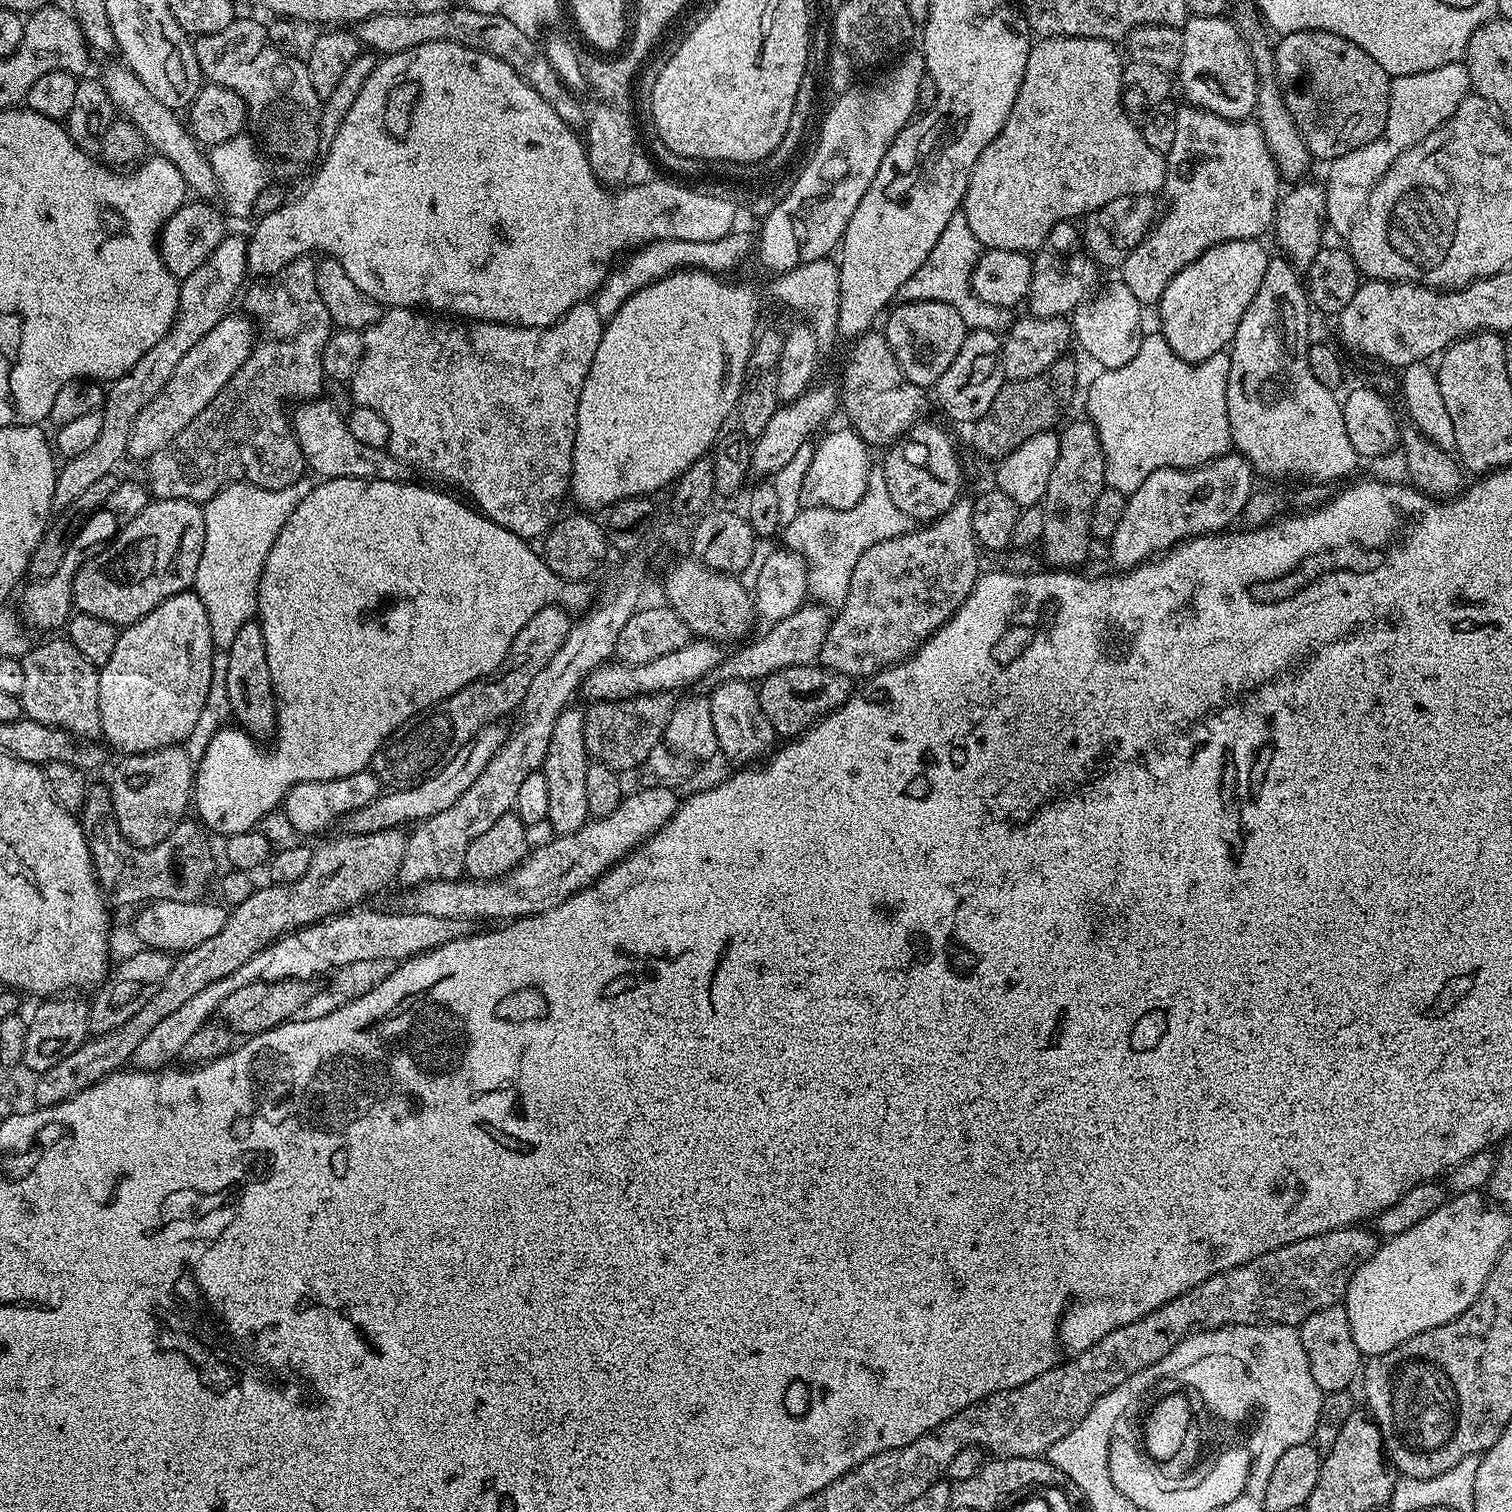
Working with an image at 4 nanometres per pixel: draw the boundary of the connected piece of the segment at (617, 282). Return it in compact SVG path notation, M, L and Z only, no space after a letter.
M733 230L727 236L718 238L714 242L682 242L681 240L652 240L649 244L641 244L635 250L629 251L609 271L608 277L600 284L594 297L598 314L604 321L608 321L627 300L638 290L642 290L654 280L669 276L672 272L684 270L699 270L728 274L731 268L736 268L744 260L748 252L748 236L739 230Z

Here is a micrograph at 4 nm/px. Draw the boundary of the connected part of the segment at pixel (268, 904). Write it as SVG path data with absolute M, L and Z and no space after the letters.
M397 827L368 834L339 835L313 849L309 869L297 881L270 882L264 887L257 887L246 901L229 911L228 925L218 930L214 938L206 938L202 946L194 946L189 952L179 953L172 961L170 974L166 974L166 982L162 982L162 990L158 990L158 994L154 994L154 998L150 998L150 1002L146 1002L146 1006L142 1006L142 1010L138 1010L130 1022L122 1022L122 1026L114 1026L114 1030L101 1036L92 1036L82 1046L78 1046L74 1054L62 1058L58 1066L50 1066L50 1070L39 1073L35 1103L40 1106L61 1104L66 1098L89 1088L112 1072L121 1071L131 1061L142 1038L146 1038L146 1034L150 1034L158 1022L163 1022L188 999L194 998L198 990L210 982L218 982L218 978L234 974L242 962L250 962L254 954L261 952L278 937L359 905L356 903L397 877L407 844L403 829Z

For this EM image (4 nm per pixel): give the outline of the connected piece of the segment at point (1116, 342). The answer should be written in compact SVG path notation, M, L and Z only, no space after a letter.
M1114 280L1104 288L1099 287L1070 316L1073 337L1081 348L1101 369L1117 369L1126 366L1138 349L1144 337L1143 324L1136 323L1136 308L1141 305L1124 281Z

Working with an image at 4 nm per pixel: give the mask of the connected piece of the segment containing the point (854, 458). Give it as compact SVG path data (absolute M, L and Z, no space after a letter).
M843 427L828 433L814 447L812 462L804 482L805 497L808 500L810 498L813 505L848 509L856 505L865 492L868 475L872 471L869 445L851 427Z

